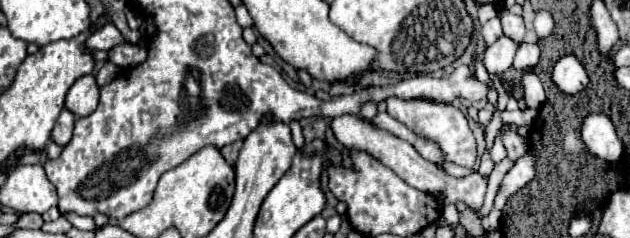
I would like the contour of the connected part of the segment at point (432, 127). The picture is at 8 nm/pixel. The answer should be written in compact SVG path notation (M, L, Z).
M388 98L388 114L400 122L404 122L408 128L412 128L416 134L424 138L432 138L440 144L440 148L446 154L446 160L456 162L460 166L472 166L476 160L476 142L470 132L468 120L462 110L458 110L454 104L438 104L430 100L402 100L402 98Z

